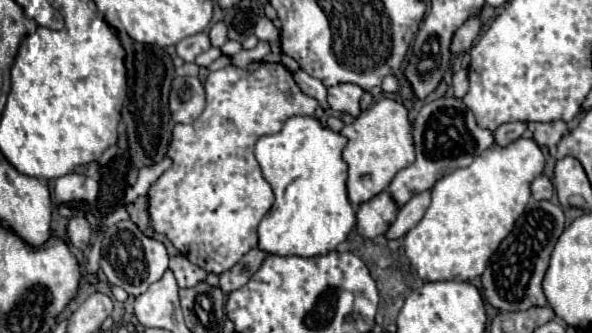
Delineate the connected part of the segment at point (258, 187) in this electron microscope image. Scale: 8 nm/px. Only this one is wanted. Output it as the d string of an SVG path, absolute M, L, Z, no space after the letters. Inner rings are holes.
M251 62L247 68L237 68L237 66L225 66L223 70L217 70L217 72L211 72L207 76L207 82L205 82L205 98L207 98L207 106L203 110L203 114L191 122L191 124L175 124L173 128L173 138L171 138L171 146L167 150L167 158L173 160L171 168L165 170L159 180L155 184L151 184L149 192L147 192L147 200L149 200L149 218L151 218L151 228L159 234L165 234L171 244L187 258L191 260L193 264L197 264L199 268L203 268L205 272L213 272L213 274L223 274L227 272L231 266L235 266L253 246L257 246L257 224L261 222L261 218L271 210L271 202L275 202L275 196L273 196L273 190L269 186L269 182L263 178L261 174L261 168L255 160L255 154L253 154L253 146L257 142L259 136L265 136L265 134L275 134L283 128L283 122L291 116L297 116L297 114L307 114L311 116L315 112L315 108L319 106L319 102L315 98L309 98L305 96L299 86L295 84L293 80L293 74L281 66L281 64L269 64L269 62Z

